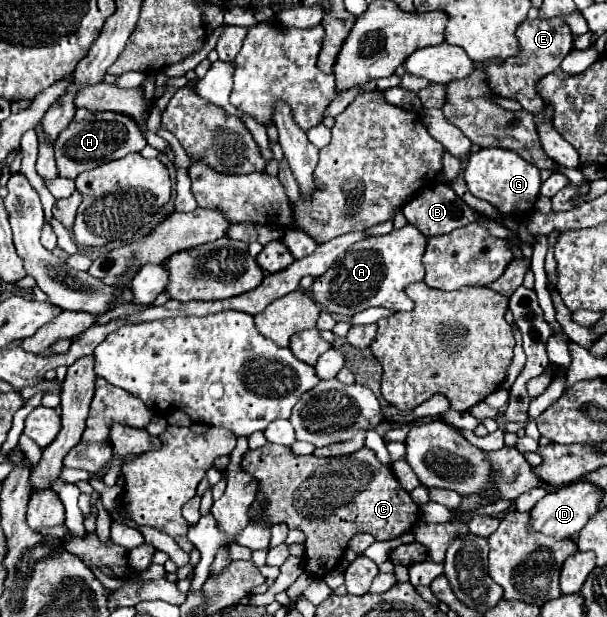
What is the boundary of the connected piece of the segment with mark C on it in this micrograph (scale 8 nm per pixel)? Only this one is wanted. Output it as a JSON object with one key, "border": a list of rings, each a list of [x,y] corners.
{"border":[[[266,443],[262,449],[256,449],[256,451],[248,449],[244,453],[240,465],[242,465],[242,471],[250,473],[258,481],[256,499],[252,501],[252,505],[248,509],[250,521],[264,523],[268,527],[286,523],[288,529],[302,531],[306,537],[304,571],[318,579],[338,567],[338,563],[344,557],[348,541],[356,533],[370,533],[376,541],[388,541],[388,539],[396,539],[402,533],[410,531],[418,521],[418,505],[410,499],[410,493],[400,487],[392,469],[382,465],[376,459],[374,451],[368,447],[364,447],[352,455],[346,455],[346,457],[322,459],[322,457],[314,457],[314,455],[298,457],[288,447]]]}

